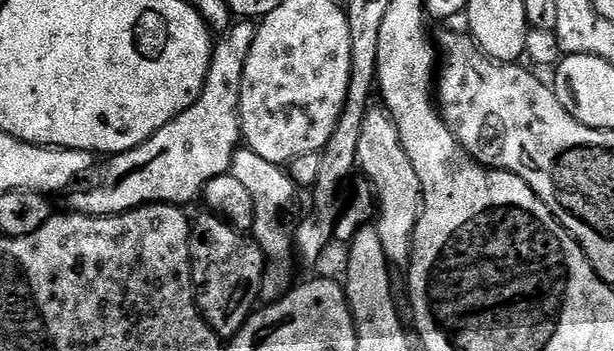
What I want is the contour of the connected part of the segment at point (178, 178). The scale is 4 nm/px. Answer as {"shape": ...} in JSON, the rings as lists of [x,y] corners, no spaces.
{"shape":[[[253,20],[234,21],[214,41],[207,80],[199,100],[163,124],[163,128],[159,128],[159,132],[155,132],[143,144],[122,154],[112,155],[106,161],[109,162],[106,166],[98,165],[88,181],[78,185],[68,195],[68,209],[83,216],[98,218],[126,214],[128,210],[160,202],[184,207],[185,202],[200,195],[207,180],[215,180],[215,176],[229,173],[233,154],[243,142],[237,109],[243,68],[247,68],[247,56],[251,52],[251,44],[255,44],[257,27],[258,23]]]}

